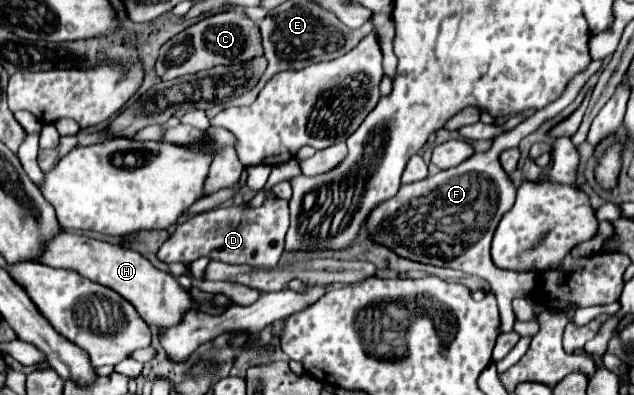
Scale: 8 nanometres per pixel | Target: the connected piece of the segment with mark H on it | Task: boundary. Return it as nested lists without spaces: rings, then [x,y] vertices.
[[[60,231],[58,235],[46,241],[46,247],[42,247],[42,253],[36,257],[36,261],[56,269],[76,271],[78,275],[94,283],[110,287],[112,291],[122,295],[128,303],[132,303],[138,315],[154,329],[178,325],[186,309],[196,309],[196,303],[190,299],[188,291],[182,289],[170,273],[156,269],[138,251],[132,251],[120,245],[112,245],[112,243],[70,233],[70,231]]]

